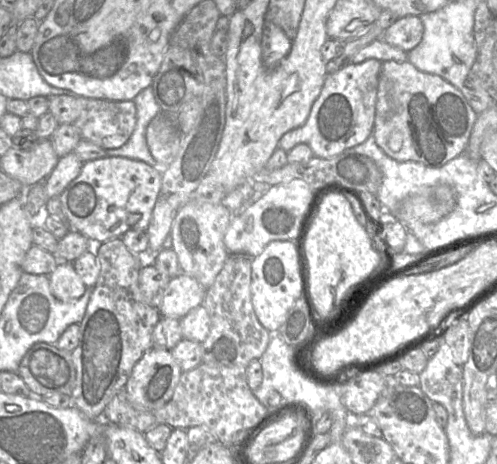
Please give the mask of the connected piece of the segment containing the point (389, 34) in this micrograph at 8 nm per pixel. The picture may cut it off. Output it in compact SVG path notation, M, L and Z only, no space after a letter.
M419 16L398 18L383 33L382 38L390 45L405 52L415 48L422 40L424 26Z

